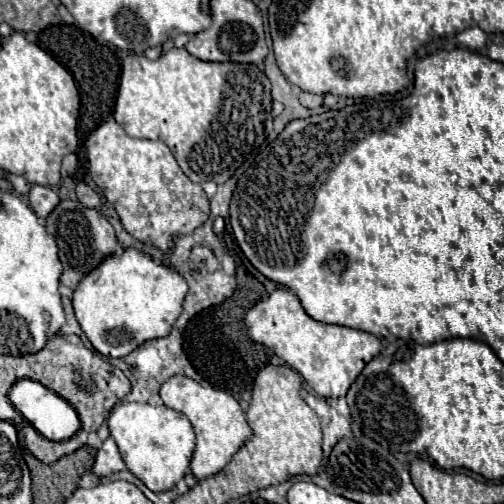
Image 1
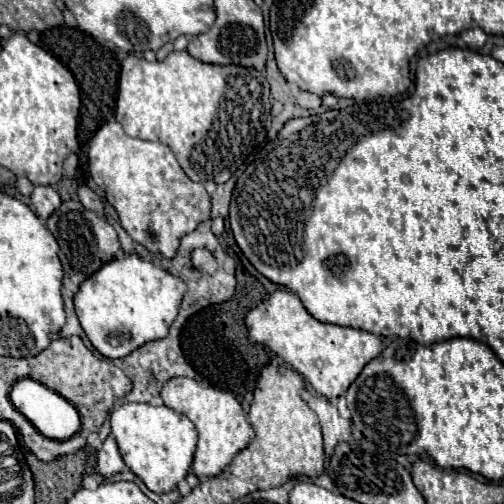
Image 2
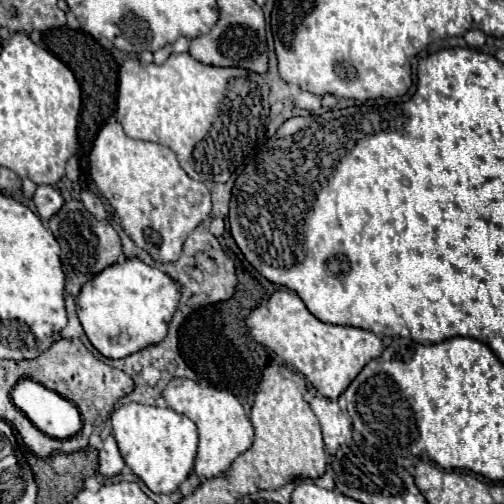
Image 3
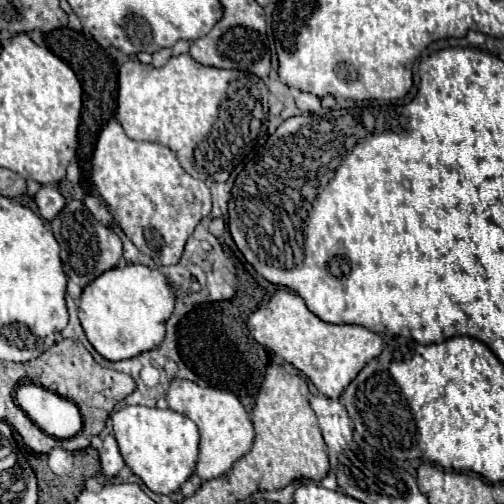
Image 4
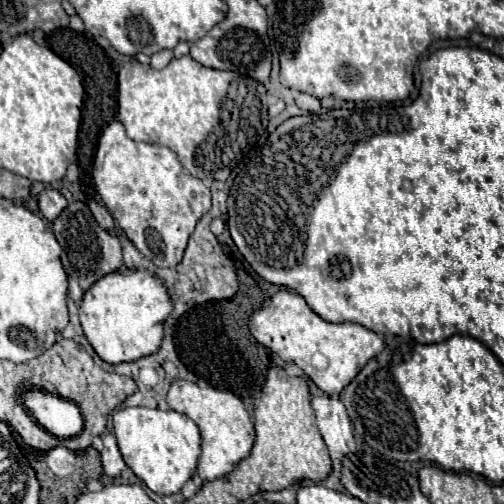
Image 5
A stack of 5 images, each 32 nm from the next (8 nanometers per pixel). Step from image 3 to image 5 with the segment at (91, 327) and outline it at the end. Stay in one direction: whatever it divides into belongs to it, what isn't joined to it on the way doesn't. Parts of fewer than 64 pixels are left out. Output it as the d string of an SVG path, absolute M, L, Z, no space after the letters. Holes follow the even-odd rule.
M120 268L96 280L80 302L80 324L96 354L110 364L132 362L160 348L164 320L172 312L172 298L156 272L144 268Z

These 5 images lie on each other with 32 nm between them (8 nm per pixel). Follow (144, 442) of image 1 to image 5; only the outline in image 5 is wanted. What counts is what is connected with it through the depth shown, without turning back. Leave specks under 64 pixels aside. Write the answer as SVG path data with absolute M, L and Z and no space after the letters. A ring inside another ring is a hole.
M123 404L115 410L112 420L114 420L114 434L118 440L118 448L124 456L124 462L130 466L130 470L156 494L166 496L166 494L176 494L184 486L186 480L192 478L196 472L196 462L200 456L200 432L198 426L184 414L178 414L170 408L162 410L160 408L140 408L143 406L132 406L138 408L126 408Z

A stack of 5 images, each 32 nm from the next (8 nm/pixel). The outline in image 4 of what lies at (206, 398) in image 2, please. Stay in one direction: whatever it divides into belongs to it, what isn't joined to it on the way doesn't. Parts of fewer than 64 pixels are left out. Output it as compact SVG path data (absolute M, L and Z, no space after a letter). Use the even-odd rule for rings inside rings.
M174 378L170 382L170 388L166 390L166 402L172 410L196 422L200 430L200 452L196 460L196 474L200 476L200 480L212 480L226 474L232 464L252 448L254 426L244 406L232 392L218 390L212 386L200 388L196 382Z

